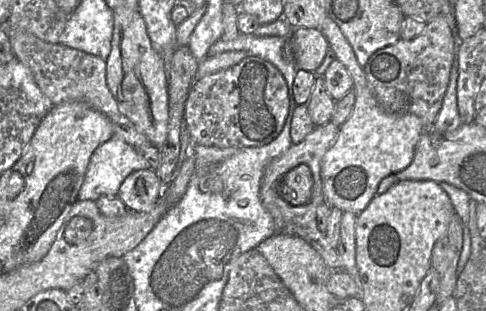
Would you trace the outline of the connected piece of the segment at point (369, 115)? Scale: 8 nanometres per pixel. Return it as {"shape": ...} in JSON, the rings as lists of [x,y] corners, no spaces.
{"shape":[[[327,16],[320,31],[349,71],[356,102],[349,118],[340,126],[335,142],[326,152],[321,167],[325,201],[343,212],[361,213],[377,194],[380,181],[386,176],[404,170],[414,159],[421,135],[426,131],[422,120],[414,114],[392,115],[377,103],[368,85],[366,73],[357,61],[353,48],[338,25]]]}

